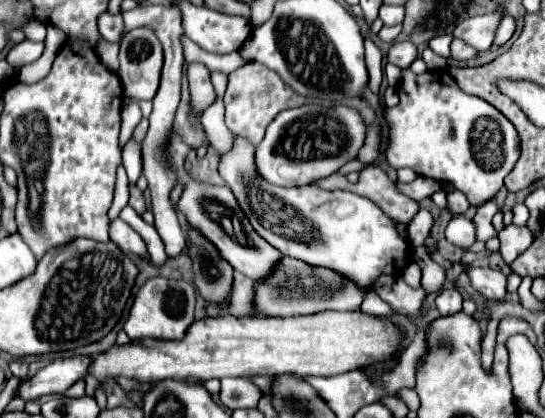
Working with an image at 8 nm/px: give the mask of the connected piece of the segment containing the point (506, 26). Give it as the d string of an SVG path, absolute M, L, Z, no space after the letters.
M504 16L503 21L501 21L501 25L499 25L499 29L497 29L497 35L495 35L495 45L499 47L501 43L509 41L515 29L516 29L515 19L513 19L513 17L511 16Z

